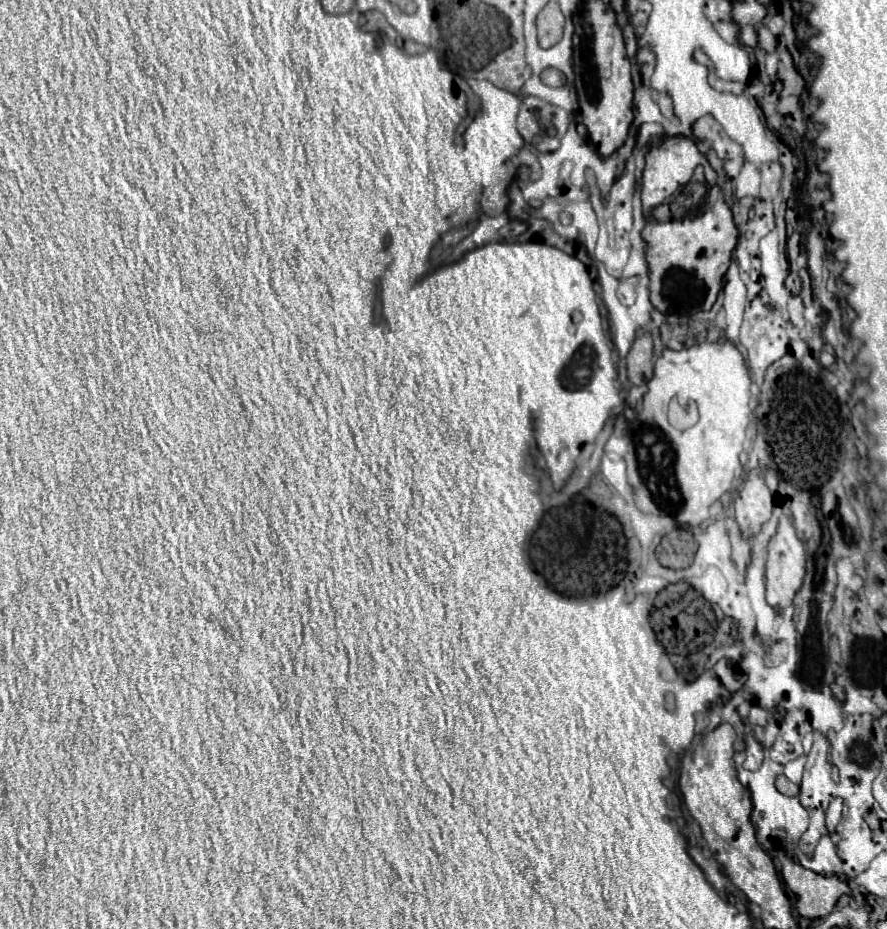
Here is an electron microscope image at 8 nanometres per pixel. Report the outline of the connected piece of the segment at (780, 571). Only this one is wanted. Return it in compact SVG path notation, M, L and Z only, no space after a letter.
M787 515L779 519L777 533L769 541L765 577L767 577L767 603L773 607L789 607L805 577L805 545L793 527L793 521Z

